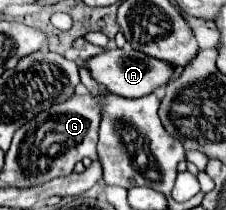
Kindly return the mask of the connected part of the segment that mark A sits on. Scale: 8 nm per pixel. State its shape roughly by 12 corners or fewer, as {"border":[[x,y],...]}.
{"border":[[111,48],[87,60],[107,90],[139,98],[175,68],[143,52]]}

